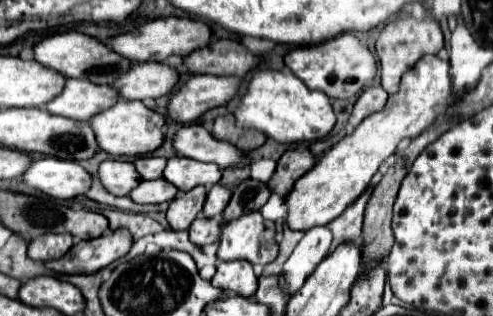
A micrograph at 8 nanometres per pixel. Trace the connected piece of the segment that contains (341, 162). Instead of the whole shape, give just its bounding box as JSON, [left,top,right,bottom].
[287,55,455,231]

